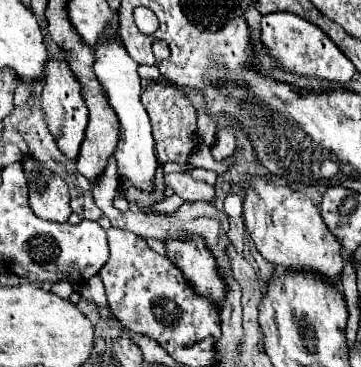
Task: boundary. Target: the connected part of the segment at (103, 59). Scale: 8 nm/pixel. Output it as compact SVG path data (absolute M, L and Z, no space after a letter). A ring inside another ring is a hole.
M107 39L101 41L99 47L95 47L95 73L99 83L103 85L103 91L107 93L107 99L111 107L115 109L121 129L119 129L119 145L115 151L117 171L121 179L127 179L133 187L139 191L155 191L155 171L157 171L157 155L155 155L155 141L151 135L151 123L145 107L141 105L141 79L137 75L137 63L131 61L127 55L121 39Z

